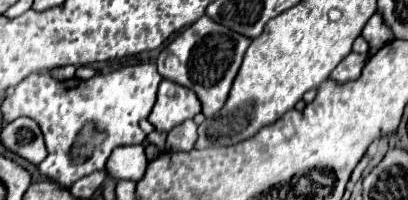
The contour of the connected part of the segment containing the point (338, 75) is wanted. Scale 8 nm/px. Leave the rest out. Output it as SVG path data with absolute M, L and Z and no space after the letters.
M350 52L350 54L338 64L338 68L330 74L330 78L332 78L334 82L354 80L356 76L360 76L360 72L362 72L366 60L368 60L368 56L360 56L360 54L356 54L356 52Z

